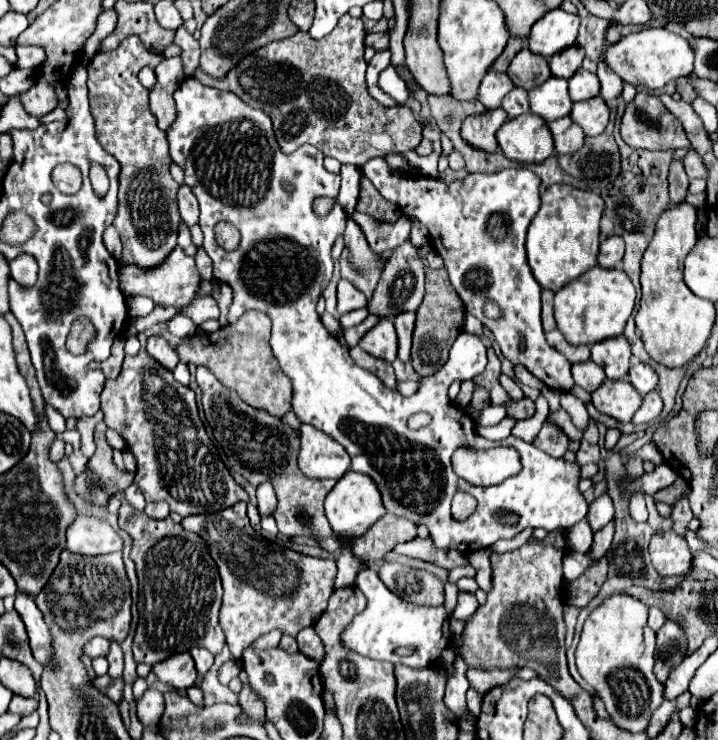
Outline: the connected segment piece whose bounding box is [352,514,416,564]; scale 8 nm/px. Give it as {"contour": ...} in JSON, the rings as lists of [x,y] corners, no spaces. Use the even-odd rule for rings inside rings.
{"contour":[[[394,514],[382,516],[374,526],[370,526],[354,544],[356,556],[364,558],[368,564],[382,560],[396,544],[416,538],[416,524]]]}

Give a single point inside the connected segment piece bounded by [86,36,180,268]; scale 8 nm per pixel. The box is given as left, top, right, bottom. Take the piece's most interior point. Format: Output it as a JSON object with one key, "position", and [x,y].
{"position":[147,221]}

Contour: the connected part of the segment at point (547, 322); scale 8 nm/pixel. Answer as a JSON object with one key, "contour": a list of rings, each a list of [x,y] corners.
{"contour":[[[542,290],[542,324],[546,332],[556,328],[554,314],[552,314],[552,296],[554,296],[552,290]]]}

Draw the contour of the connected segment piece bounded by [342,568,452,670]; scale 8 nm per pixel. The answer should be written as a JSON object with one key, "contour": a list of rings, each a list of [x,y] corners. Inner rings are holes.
{"contour":[[[364,570],[356,576],[356,586],[364,592],[368,598],[368,606],[362,612],[362,616],[356,616],[354,622],[346,628],[342,634],[344,644],[350,650],[356,650],[358,654],[379,660],[379,650],[384,644],[412,644],[416,646],[416,654],[408,658],[400,658],[402,664],[422,670],[424,666],[434,666],[436,658],[440,658],[442,650],[450,646],[452,632],[450,632],[450,616],[444,606],[416,606],[412,602],[400,600],[396,594],[386,590],[382,580],[378,578],[376,570]]]}

